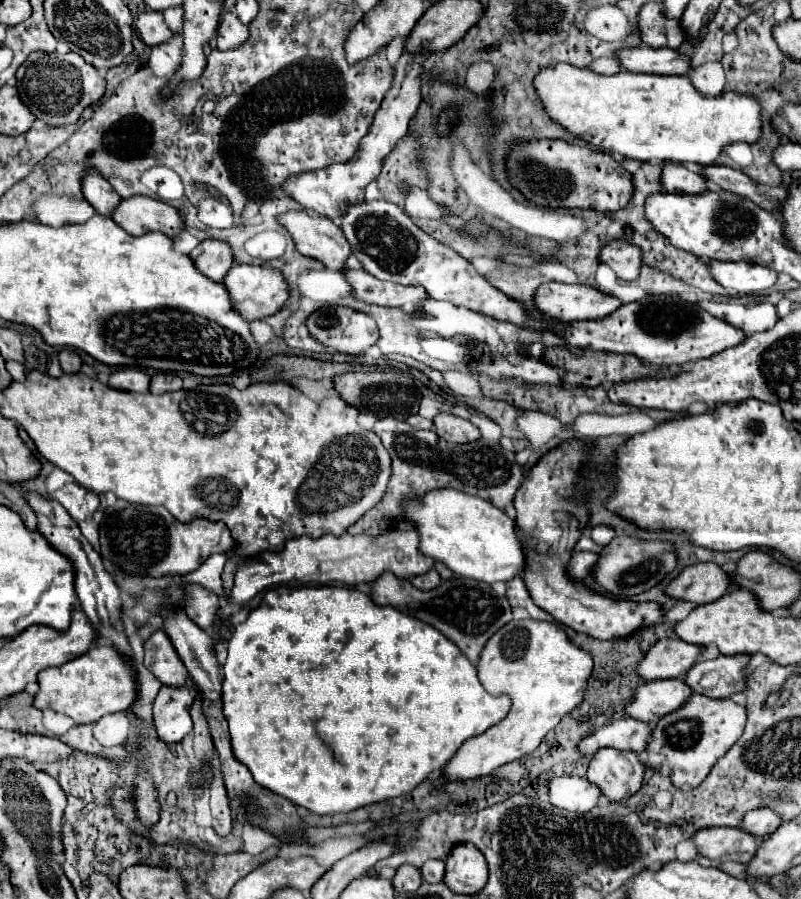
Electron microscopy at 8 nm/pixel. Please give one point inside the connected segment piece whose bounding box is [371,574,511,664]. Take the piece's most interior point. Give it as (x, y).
(468, 612)

